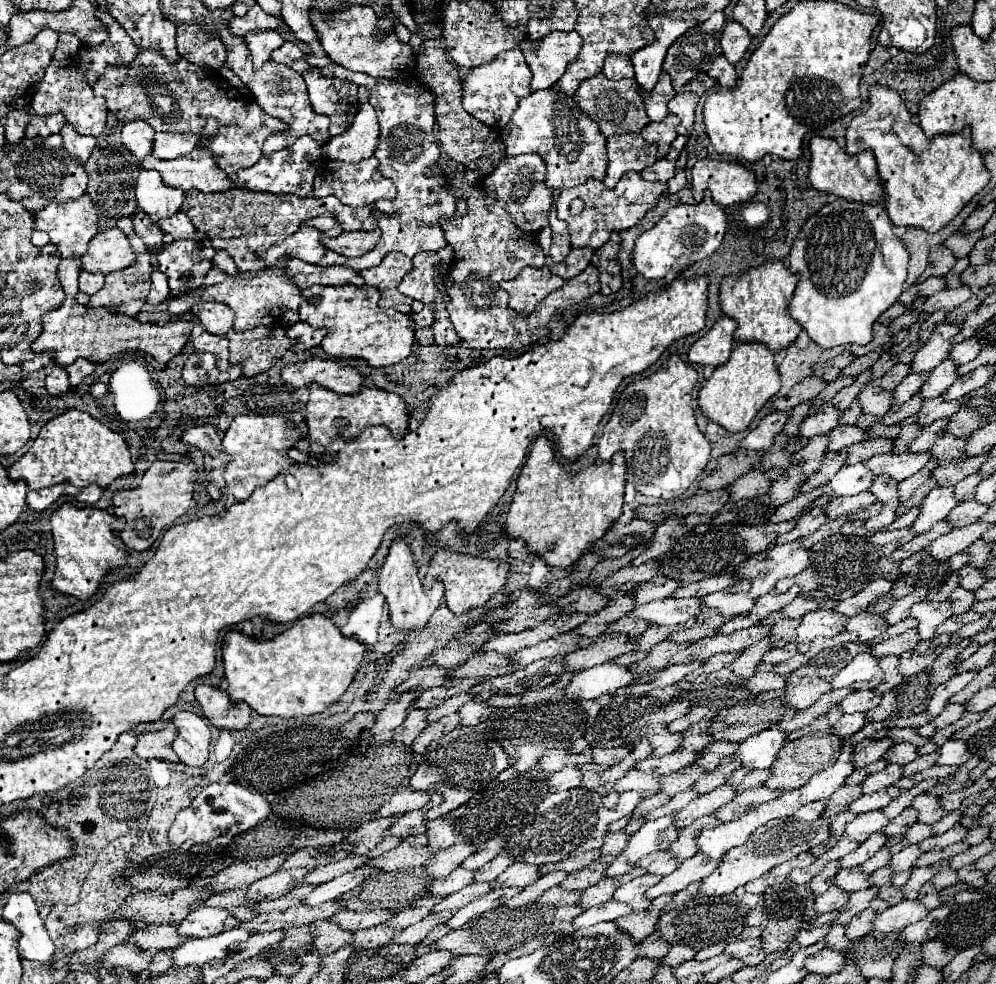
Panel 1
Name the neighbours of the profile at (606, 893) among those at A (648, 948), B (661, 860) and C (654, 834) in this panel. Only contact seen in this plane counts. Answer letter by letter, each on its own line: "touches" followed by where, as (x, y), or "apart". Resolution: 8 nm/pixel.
A: apart
B: touches (643, 868)
C: touches (622, 874)

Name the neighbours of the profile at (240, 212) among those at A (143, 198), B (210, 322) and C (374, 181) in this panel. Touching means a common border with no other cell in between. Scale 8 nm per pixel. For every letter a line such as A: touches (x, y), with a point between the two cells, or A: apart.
A: touches (183, 202)
B: apart
C: touches (339, 201)

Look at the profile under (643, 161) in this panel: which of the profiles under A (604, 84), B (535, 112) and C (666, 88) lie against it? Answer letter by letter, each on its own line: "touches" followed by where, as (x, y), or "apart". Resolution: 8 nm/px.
A: touches (623, 133)
B: touches (607, 160)
C: apart

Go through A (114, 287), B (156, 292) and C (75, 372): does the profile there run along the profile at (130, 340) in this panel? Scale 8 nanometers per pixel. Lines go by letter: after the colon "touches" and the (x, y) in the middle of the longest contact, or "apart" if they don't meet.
A: touches (110, 311)
B: apart
C: touches (79, 358)

